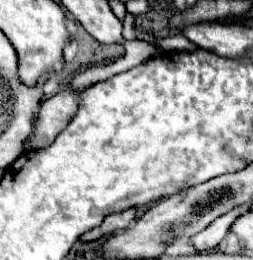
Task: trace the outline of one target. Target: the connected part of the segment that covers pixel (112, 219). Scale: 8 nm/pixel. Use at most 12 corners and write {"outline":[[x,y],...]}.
{"outline":[[135,209],[105,217],[99,227],[81,235],[91,243],[113,231],[127,229],[135,219]]}

